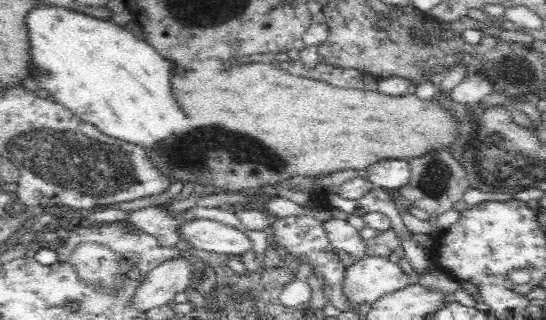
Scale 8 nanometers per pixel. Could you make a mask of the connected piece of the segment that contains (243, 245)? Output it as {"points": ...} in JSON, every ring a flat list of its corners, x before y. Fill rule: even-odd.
{"points":[[214,220,190,221,181,227,179,234,181,240,206,252,241,256,252,249,252,242,246,233]]}

